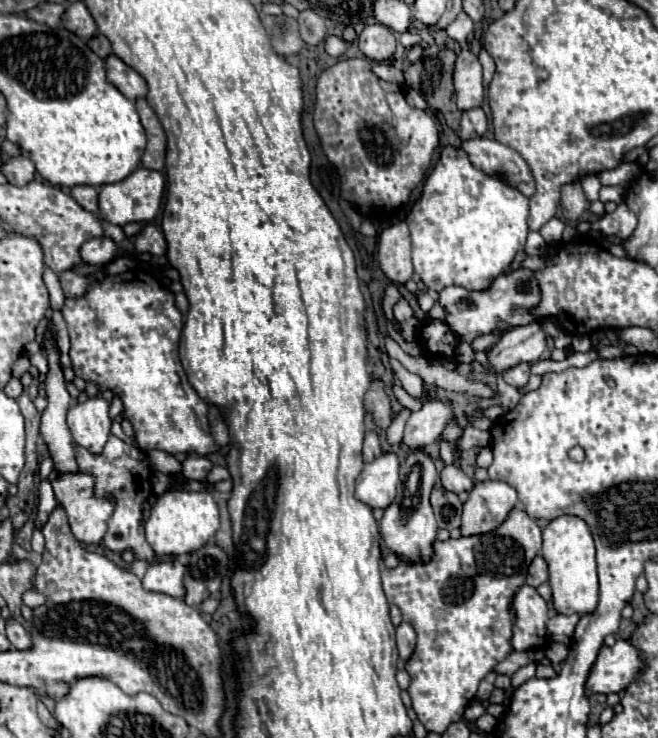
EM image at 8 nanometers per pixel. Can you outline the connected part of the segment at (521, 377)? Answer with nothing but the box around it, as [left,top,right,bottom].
[504,365,530,389]

